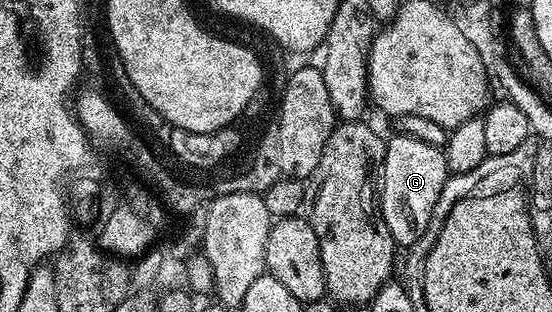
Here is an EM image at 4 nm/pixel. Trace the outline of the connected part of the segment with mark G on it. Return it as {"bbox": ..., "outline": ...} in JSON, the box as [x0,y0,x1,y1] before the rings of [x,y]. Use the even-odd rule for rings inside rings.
{"bbox":[377,134,449,246],"outline":[[[395,134],[395,137],[387,140],[377,204],[396,245],[410,246],[425,233],[430,215],[436,210],[437,200],[441,197],[442,187],[448,177],[449,171],[442,147],[427,145],[416,137],[404,134]]]}

